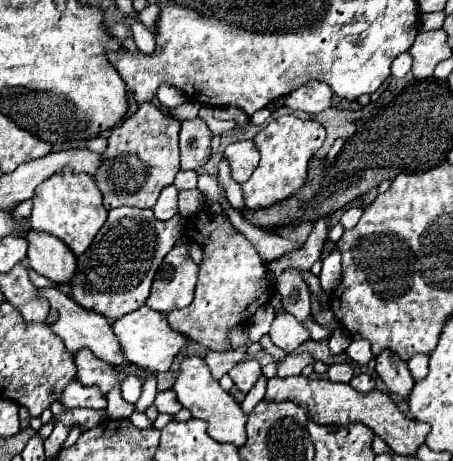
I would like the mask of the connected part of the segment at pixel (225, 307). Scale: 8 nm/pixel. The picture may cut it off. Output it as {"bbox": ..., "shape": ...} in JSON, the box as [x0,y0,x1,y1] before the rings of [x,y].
{"bbox":[168,209,276,351],"shape":[[[200,209],[186,225],[186,235],[192,241],[200,241],[202,245],[202,263],[200,277],[196,285],[194,301],[184,309],[174,309],[168,313],[170,327],[186,333],[196,343],[204,345],[210,351],[228,351],[230,349],[230,329],[238,323],[250,323],[254,313],[270,301],[276,293],[272,281],[264,281],[268,267],[260,259],[256,245],[252,245],[234,225],[228,221],[224,213],[212,213],[210,209]]]}

